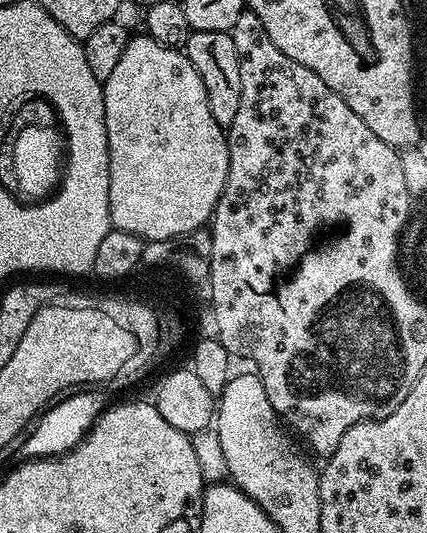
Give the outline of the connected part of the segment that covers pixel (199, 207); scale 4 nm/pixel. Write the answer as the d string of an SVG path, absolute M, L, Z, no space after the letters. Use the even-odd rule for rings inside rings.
M147 34L133 35L128 41L126 50L122 50L122 58L118 58L118 66L108 80L103 81L104 109L106 110L106 138L110 154L110 218L112 228L129 232L145 242L153 240L176 240L195 228L209 223L212 213L216 211L216 203L226 186L228 173L228 138L225 129L214 122L214 114L210 114L210 102L206 98L206 86L202 86L202 78L198 70L190 62L190 58L181 49L162 46L154 37Z

